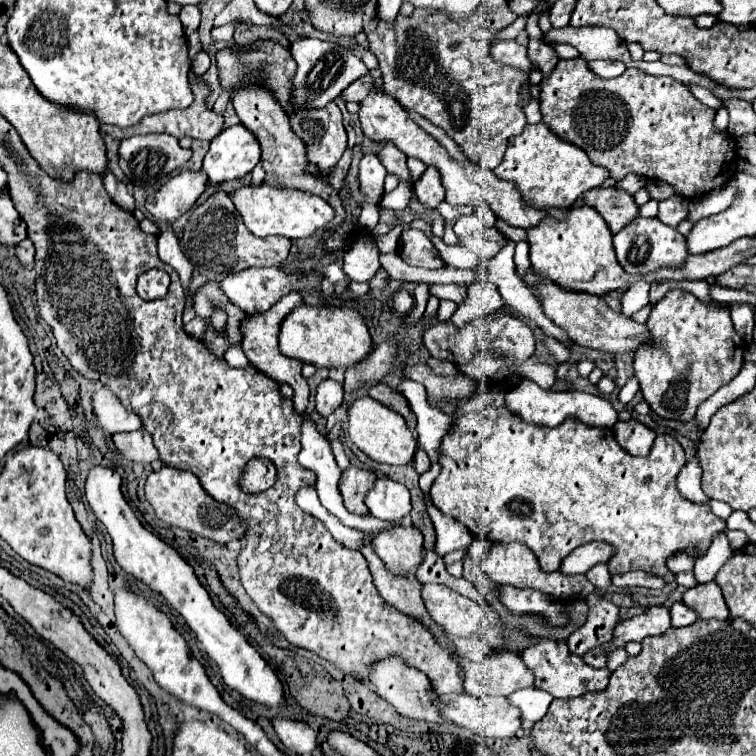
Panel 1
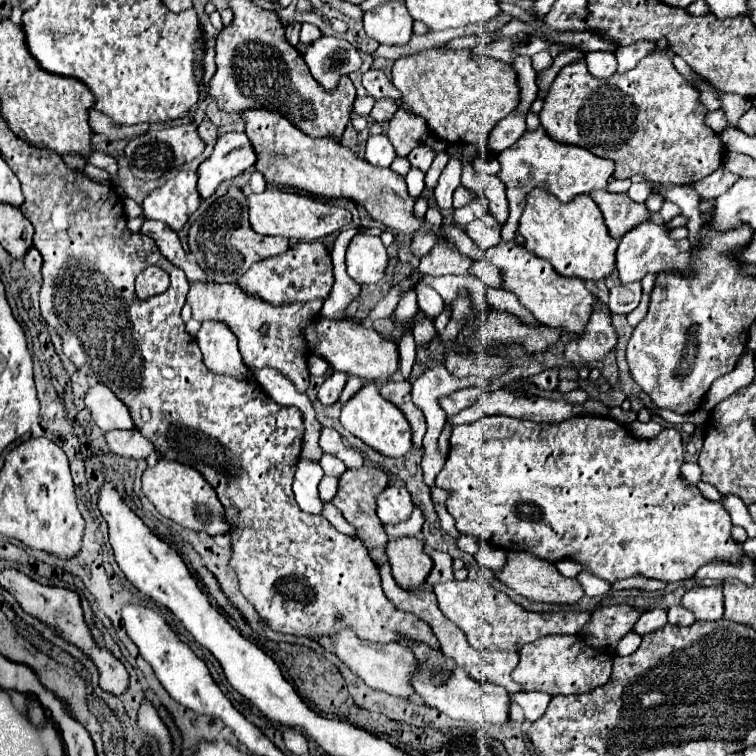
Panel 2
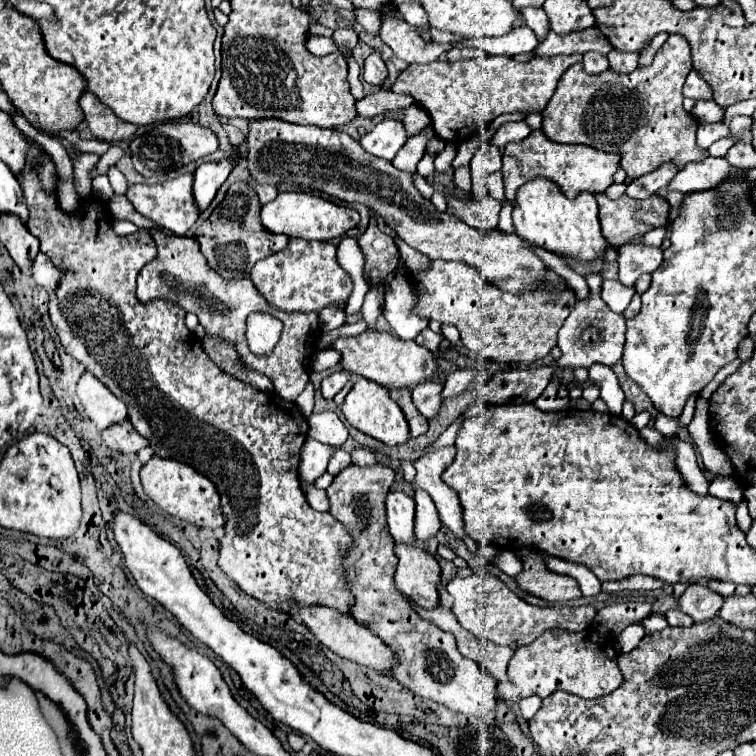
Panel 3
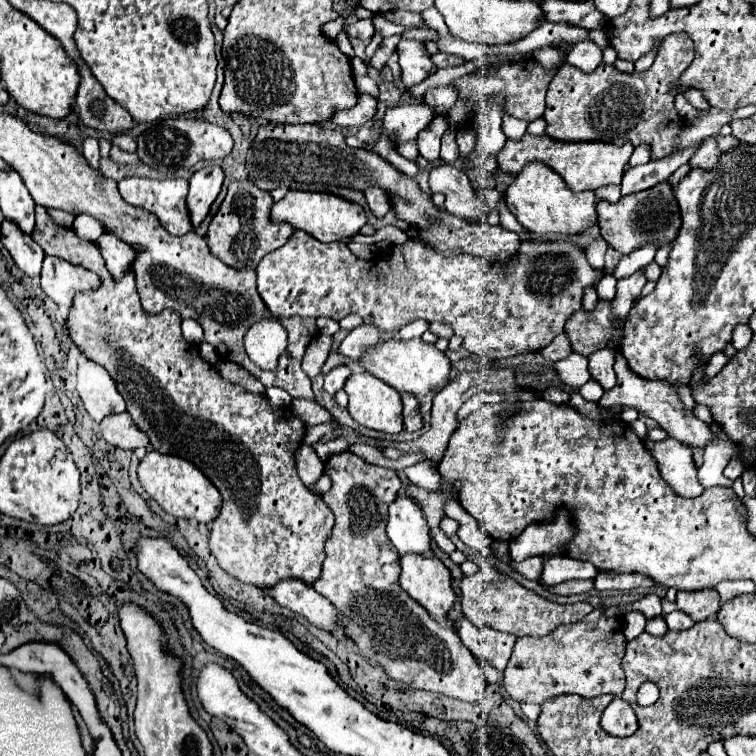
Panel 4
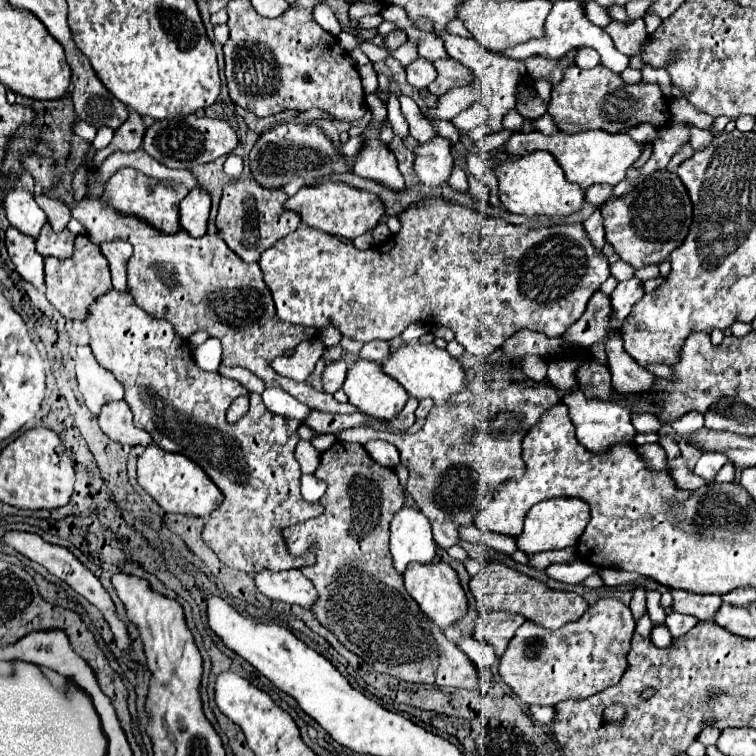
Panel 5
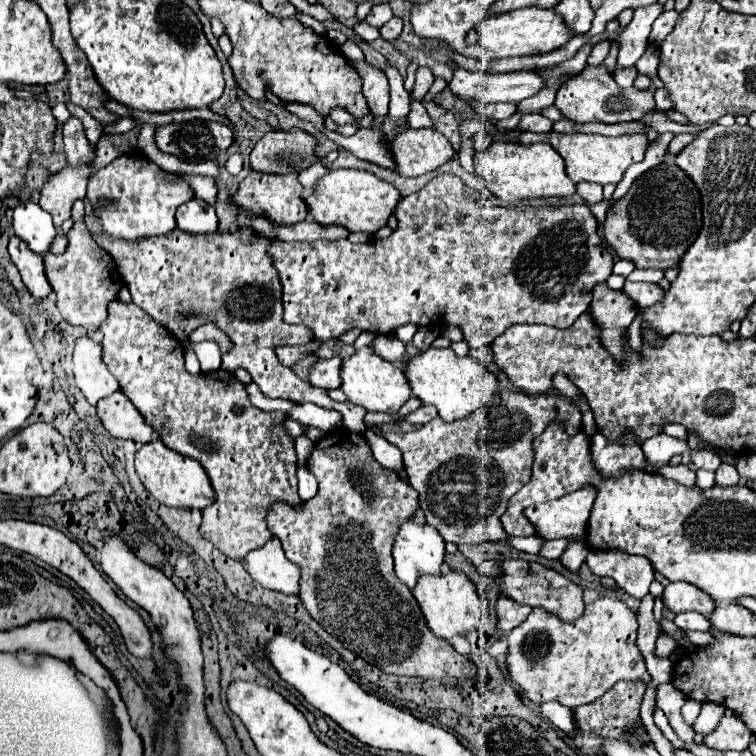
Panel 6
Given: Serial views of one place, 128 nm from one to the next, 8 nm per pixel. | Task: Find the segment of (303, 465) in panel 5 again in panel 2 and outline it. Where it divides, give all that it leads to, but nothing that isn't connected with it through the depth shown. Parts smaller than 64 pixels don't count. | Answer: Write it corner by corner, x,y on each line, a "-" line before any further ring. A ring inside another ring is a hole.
324,504
324,512
322,512
322,516
324,516
324,518
326,518
326,520
328,520
328,522
338,530
338,532
358,538
356,528
352,528
352,526
344,520
342,512
340,512
340,510
336,510
336,508
334,508
334,504

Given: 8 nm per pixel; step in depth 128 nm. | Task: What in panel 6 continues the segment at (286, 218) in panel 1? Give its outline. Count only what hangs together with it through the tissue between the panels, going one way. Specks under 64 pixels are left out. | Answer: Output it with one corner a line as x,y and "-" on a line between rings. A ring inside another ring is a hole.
330,170
326,176
316,180
312,194
304,196
308,212
320,226
336,224
344,226
348,232
366,232
366,234
374,234
382,226
386,226
386,220
394,212
398,200
400,194
392,184
372,176
370,172
360,170

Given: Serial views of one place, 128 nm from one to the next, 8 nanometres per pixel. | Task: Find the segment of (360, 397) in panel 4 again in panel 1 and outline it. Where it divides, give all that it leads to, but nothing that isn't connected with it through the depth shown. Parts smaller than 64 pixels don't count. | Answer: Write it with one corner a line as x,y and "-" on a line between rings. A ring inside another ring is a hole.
370,396
358,398
348,408
348,432
350,432
350,440
374,462
404,466
414,460
416,438
408,430
404,418
398,412
390,410
388,406
382,406
380,402
372,400

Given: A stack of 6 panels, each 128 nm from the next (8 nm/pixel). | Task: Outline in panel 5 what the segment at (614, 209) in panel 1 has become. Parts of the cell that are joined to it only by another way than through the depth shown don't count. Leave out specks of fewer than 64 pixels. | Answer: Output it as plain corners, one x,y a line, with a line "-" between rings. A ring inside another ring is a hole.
668,170
654,172
636,192
624,198
612,198
600,206
606,240
614,246
616,254
632,268
660,264
672,250
676,250
692,222
692,202
680,178

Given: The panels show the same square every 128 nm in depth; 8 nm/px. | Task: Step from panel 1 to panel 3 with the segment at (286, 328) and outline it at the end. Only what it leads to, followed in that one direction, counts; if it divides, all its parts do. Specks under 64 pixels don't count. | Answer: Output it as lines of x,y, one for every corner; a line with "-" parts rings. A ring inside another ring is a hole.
366,330
358,336
342,336
336,338
330,344
332,350
338,350
342,354
342,368
348,372
354,372
366,380
378,382
384,388
416,388
416,384
430,380
436,372
434,354
428,348
418,346
414,340
400,340
388,332
378,330

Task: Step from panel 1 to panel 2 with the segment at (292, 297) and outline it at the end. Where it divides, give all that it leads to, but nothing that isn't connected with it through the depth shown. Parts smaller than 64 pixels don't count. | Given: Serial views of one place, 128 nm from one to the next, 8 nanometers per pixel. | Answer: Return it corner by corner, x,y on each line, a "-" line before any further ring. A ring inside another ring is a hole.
190,284
188,292
188,304
192,306
192,318
194,320
224,320
228,328
236,334
240,354
244,364
262,368
270,366
280,370
286,378
294,382
298,392
306,392
308,388
308,344
304,340
302,328
306,328
308,322
316,318
316,314
322,308
320,300
312,302
292,302
282,306
272,306
256,296
248,296
236,288
236,284
-
262,324
276,324
276,328
270,328
266,334
260,332

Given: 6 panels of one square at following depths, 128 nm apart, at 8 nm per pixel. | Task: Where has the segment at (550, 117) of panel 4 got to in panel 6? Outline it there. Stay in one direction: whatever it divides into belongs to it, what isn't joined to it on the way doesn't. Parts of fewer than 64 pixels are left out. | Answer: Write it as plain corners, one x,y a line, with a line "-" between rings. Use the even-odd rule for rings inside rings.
586,66
580,74
572,76
564,82
556,94
554,106
564,114
564,118
572,122
628,122
640,120
644,114
654,110
654,90
638,90
638,88
620,88
612,78
606,66

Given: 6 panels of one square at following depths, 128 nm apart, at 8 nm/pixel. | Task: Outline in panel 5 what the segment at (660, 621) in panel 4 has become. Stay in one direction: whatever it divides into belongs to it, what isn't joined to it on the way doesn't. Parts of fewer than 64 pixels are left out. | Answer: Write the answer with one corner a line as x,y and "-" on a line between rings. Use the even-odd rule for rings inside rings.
656,624
656,626
652,628
652,632
650,632
650,638
652,638
652,642
654,642
658,648
666,648
668,644
672,644
672,636
670,636
666,624

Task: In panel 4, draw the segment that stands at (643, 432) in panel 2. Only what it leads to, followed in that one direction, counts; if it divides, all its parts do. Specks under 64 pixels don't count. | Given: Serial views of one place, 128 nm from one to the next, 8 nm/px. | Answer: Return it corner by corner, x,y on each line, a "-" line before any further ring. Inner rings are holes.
616,352
616,362
614,362
614,372
618,376
616,388
612,388
612,392
606,392
600,400
598,406
608,408
610,404
620,404
622,408
634,408
646,416
650,416
652,420
658,422
658,426
672,438
680,440
682,444
688,444
692,448
704,448
708,444
708,440
712,440
712,432
710,426
700,422
698,418
694,418
682,404
678,392
674,388
668,388
666,384
660,382
650,382
650,380
640,380
640,376
632,374
630,368
626,368
626,360
620,352

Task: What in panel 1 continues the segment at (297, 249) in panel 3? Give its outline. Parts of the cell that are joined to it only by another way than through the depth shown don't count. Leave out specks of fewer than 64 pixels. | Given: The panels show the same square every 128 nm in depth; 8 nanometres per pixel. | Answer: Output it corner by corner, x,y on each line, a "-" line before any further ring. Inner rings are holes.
280,266
276,268
248,268
236,274
226,276
218,288
224,292
224,296
242,312
246,314
260,314
266,312
268,308
272,308
284,294
292,292
292,290
312,290
320,284
320,276
316,274
306,274
306,276
294,276
294,274
286,274

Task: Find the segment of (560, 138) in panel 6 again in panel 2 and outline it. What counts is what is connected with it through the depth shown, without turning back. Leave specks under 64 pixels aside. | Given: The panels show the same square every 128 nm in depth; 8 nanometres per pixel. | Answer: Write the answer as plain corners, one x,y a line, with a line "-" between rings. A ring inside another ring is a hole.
540,126
538,130
528,130
520,136
520,140
512,146
512,148
506,148
504,152
500,152
496,156
496,160
500,162
500,170
498,170
498,178
504,182
506,186
506,198
510,202
510,216
508,216
508,222
502,226
502,240
504,242
512,242
514,236
516,236
516,230
518,230
518,220
524,212
524,206
526,206
526,194
534,188
546,188
550,194
554,194
560,202
570,202
574,196
578,194
590,194
592,190
600,190
600,188
606,188
608,184
608,178
612,176
614,172
614,164
612,160
604,160
604,158
598,158
594,156
592,152
580,148
580,146
568,146
568,144
562,144
562,142
556,142
552,140
546,130

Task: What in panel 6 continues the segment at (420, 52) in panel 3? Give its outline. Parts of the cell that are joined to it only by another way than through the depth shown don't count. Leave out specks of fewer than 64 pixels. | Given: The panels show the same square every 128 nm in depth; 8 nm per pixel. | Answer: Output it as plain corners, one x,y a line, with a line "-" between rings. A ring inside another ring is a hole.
420,66
420,68
416,70
416,86
414,86
412,96
414,96
416,100
424,98
424,96
426,96
426,92
430,90
432,82
434,82
434,76
432,76
430,68
428,68
428,66

